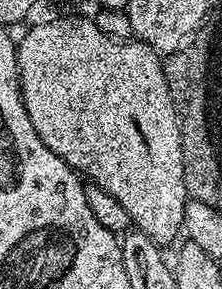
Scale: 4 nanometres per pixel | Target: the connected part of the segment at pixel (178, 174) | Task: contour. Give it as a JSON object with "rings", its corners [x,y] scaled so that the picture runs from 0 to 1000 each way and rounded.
{"rings":[[[414,62],[387,66],[239,66],[225,80],[167,80],[77,149],[77,263],[95,284],[95,332],[104,363],[122,377],[122,405],[140,405],[140,433],[158,433],[158,460],[248,529],[288,550],[306,578],[360,599],[414,644],[446,654],[482,654],[554,723],[572,723],[572,751],[590,751],[599,785],[635,799],[680,834],[712,848],[748,848],[793,813],[820,810],[833,779],[833,709],[842,678],[833,630],[824,626],[824,502],[815,498],[815,426],[797,401],[766,381],[761,336],[748,329],[730,270],[743,260],[730,194],[712,190],[631,142],[550,142],[482,128],[482,114],[446,114],[446,100],[419,83]]]}

